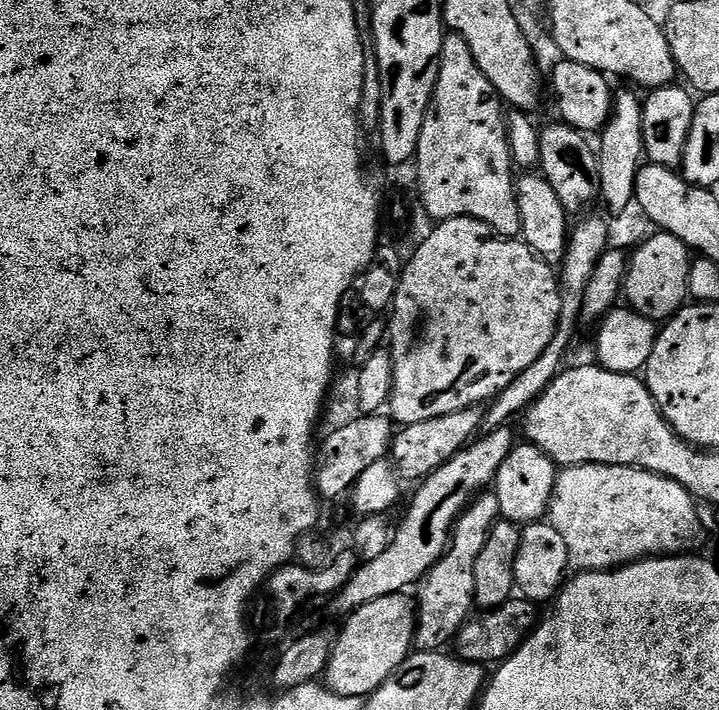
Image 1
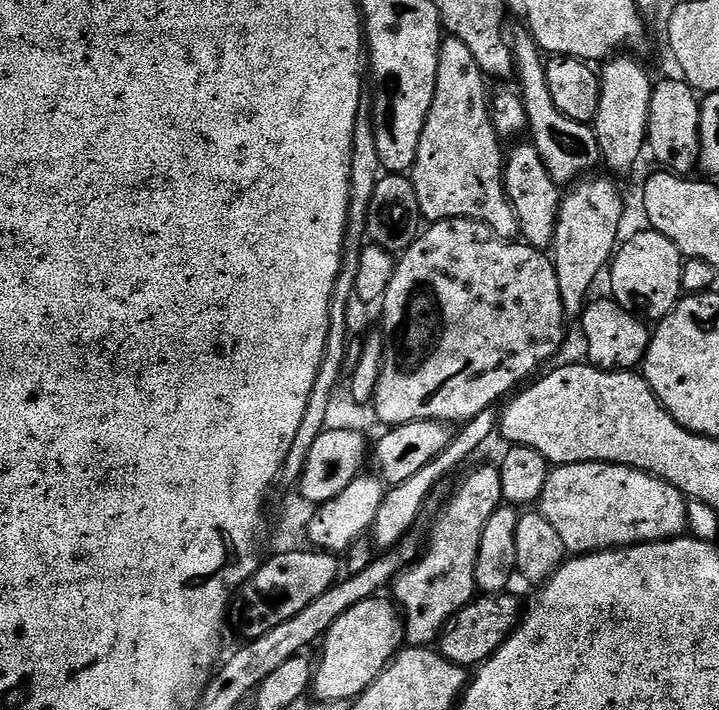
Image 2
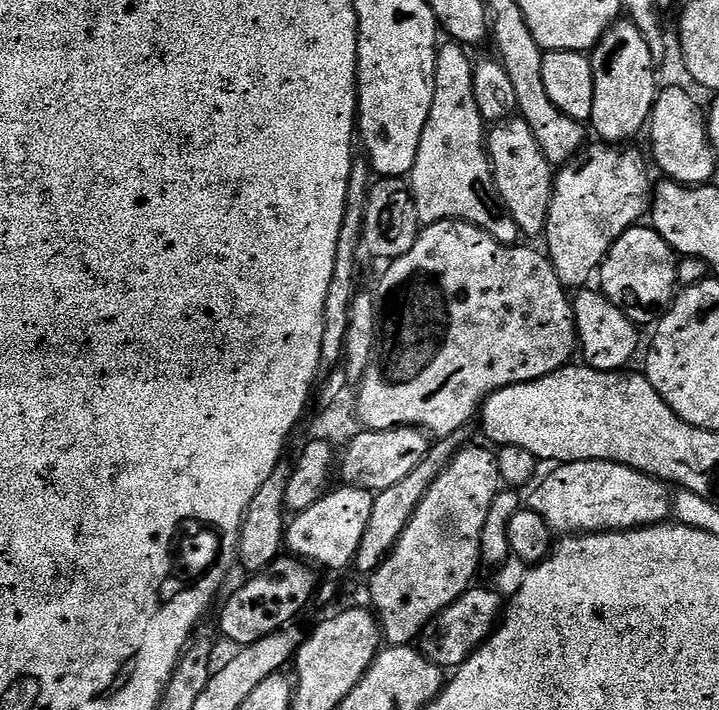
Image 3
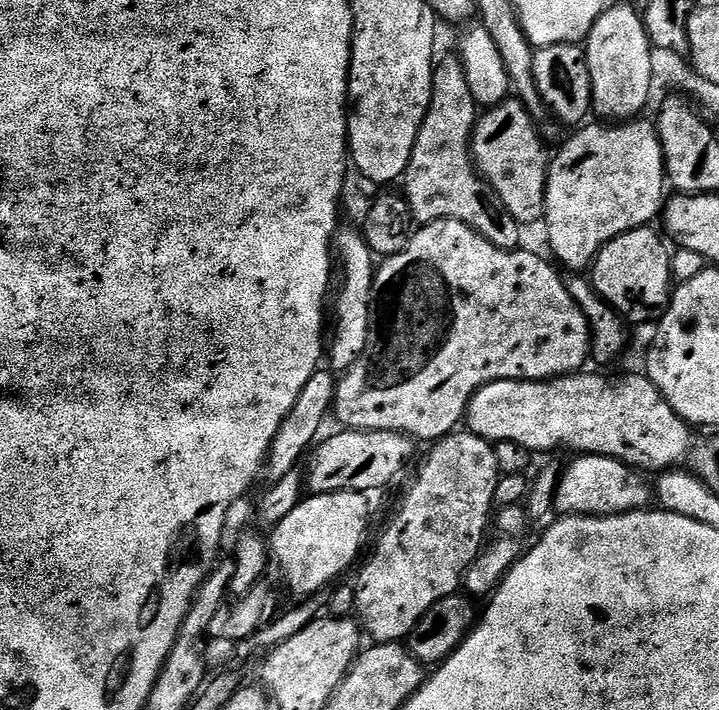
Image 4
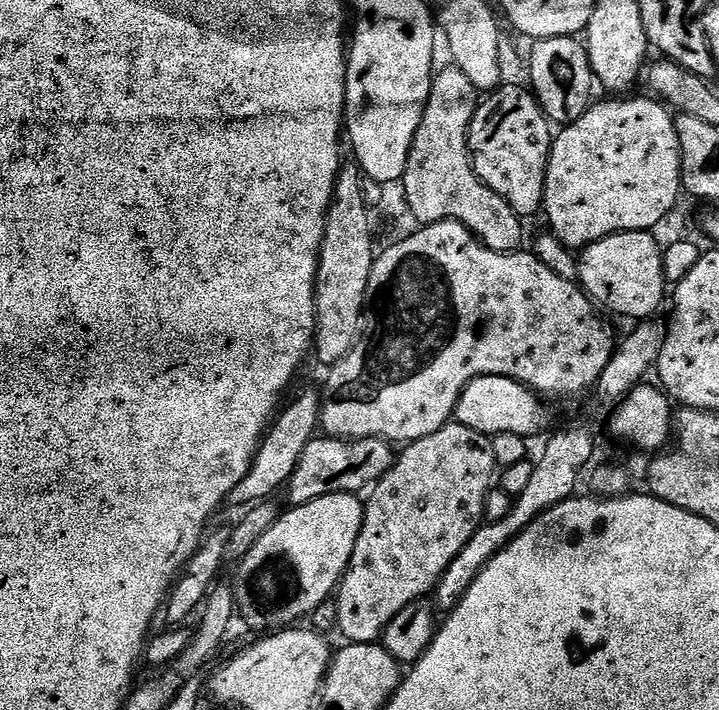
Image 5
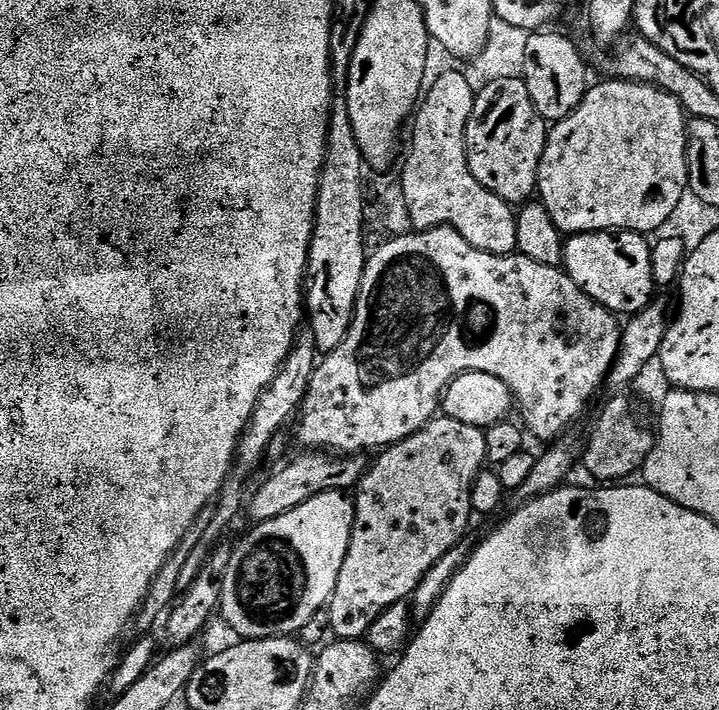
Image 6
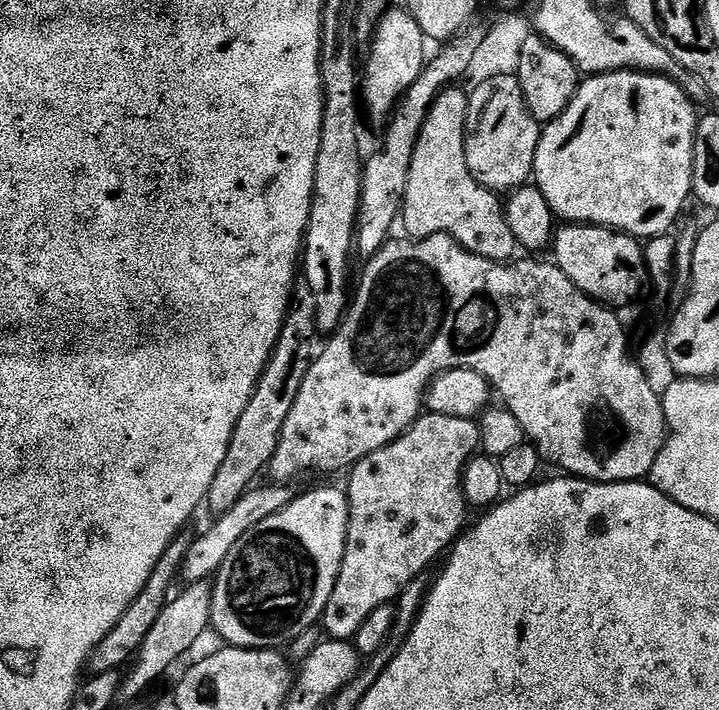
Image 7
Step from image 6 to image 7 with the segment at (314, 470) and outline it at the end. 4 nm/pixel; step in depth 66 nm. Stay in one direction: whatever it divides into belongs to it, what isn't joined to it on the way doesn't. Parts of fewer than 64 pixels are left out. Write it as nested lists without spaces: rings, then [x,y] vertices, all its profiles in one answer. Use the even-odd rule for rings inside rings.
[[[267,483],[253,486],[244,492],[242,498],[238,498],[238,502],[234,502],[234,506],[230,506],[230,510],[215,517],[211,521],[213,524],[189,548],[186,548],[184,562],[178,573],[179,579],[181,581],[184,579],[185,585],[196,584],[199,580],[215,577],[216,573],[220,571],[222,562],[226,562],[226,554],[230,554],[230,546],[234,546],[234,542],[238,542],[238,538],[242,538],[242,534],[246,534],[246,530],[258,526],[258,522],[262,522],[262,518],[270,518],[270,514],[278,514],[278,510],[282,510],[298,495],[297,489],[292,489],[291,483]]]

